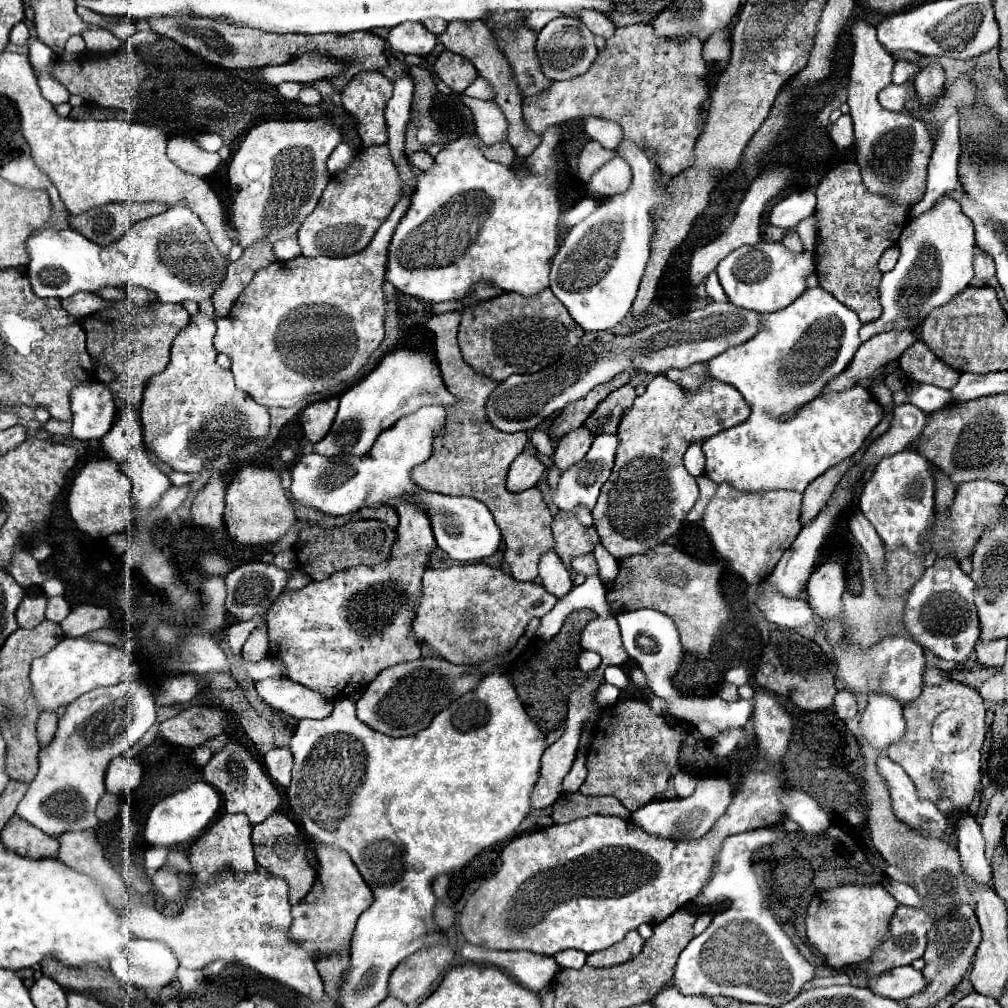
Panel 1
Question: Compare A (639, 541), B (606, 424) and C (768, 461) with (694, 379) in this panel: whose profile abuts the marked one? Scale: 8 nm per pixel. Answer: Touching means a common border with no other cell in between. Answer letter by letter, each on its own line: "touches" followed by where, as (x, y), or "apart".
A: touches (682, 386)
B: apart
C: touches (706, 370)

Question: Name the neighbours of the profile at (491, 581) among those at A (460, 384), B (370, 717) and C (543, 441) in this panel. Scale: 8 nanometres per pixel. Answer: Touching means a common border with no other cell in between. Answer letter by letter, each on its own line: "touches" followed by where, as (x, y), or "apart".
A: touches (521, 581)
B: touches (451, 661)
C: apart

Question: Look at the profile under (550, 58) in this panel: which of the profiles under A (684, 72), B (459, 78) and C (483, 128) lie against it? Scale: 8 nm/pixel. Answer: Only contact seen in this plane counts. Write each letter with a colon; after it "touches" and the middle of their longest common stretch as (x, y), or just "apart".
A: touches (581, 73)
B: apart
C: apart

